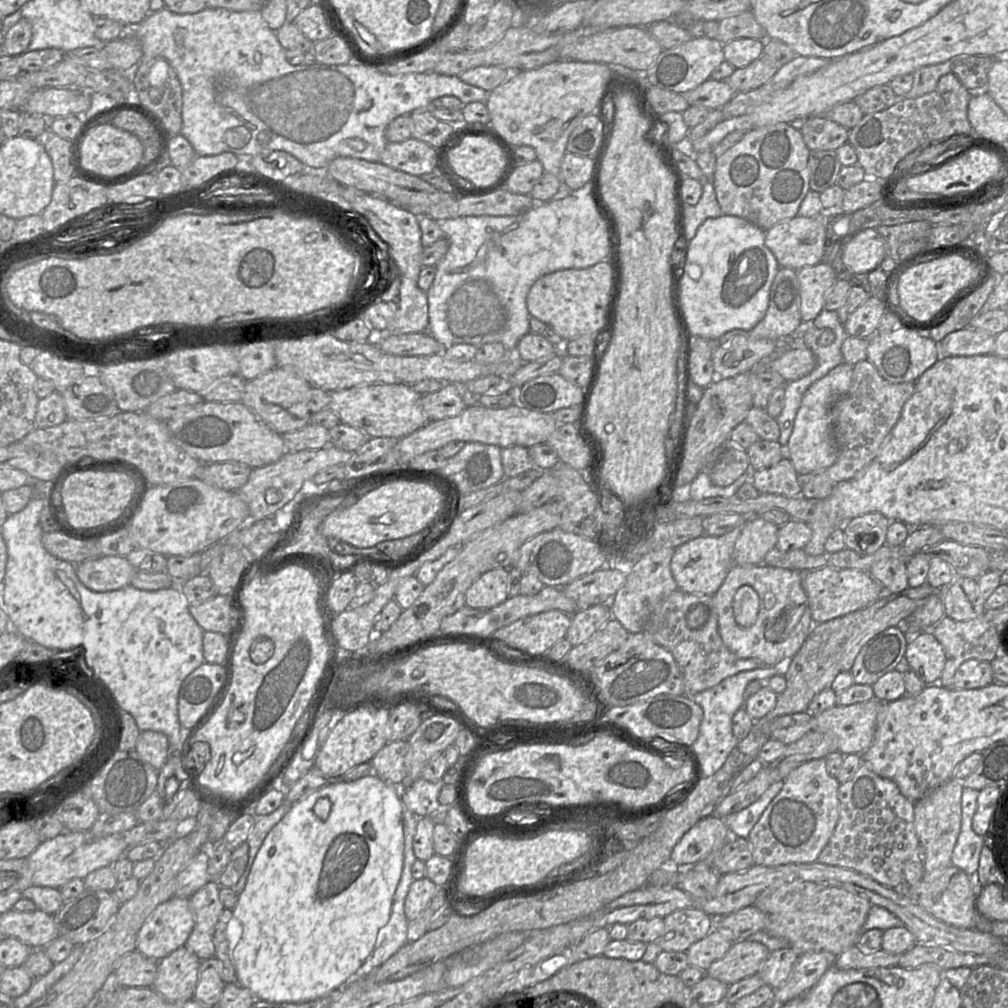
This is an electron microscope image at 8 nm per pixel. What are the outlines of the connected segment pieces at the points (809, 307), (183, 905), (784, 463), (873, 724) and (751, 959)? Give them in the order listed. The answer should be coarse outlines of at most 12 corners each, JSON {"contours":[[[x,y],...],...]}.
{"contours":[[[825,262],[797,270],[802,323],[824,309],[838,280]],[[173,896],[142,925],[137,951],[158,962],[186,945],[189,899]],[[788,457],[751,471],[761,494],[801,496],[798,473]],[[882,703],[835,705],[813,730],[833,734],[843,755],[873,742]],[[734,942],[706,975],[731,985],[757,974],[770,952]]]}

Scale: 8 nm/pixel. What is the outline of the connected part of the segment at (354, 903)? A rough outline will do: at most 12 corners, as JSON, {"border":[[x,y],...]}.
{"border":[[401,789],[302,797],[233,916],[237,983],[302,1003],[387,924]]}

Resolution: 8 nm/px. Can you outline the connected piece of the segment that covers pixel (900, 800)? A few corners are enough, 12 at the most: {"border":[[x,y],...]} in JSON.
{"border":[[862,763],[817,861],[902,888],[914,803]]}

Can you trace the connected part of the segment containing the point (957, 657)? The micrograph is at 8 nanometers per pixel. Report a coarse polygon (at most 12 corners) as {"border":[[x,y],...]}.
{"border":[[945,615],[931,630],[945,667],[938,682],[952,687],[965,661],[992,662],[1003,652],[997,628],[983,616]]}

